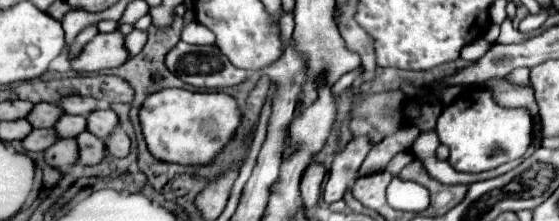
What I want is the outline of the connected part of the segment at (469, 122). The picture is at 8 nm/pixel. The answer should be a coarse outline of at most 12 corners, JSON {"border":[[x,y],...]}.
{"border":[[475,86],[435,128],[455,170],[485,172],[523,158],[529,110],[497,106]]}

